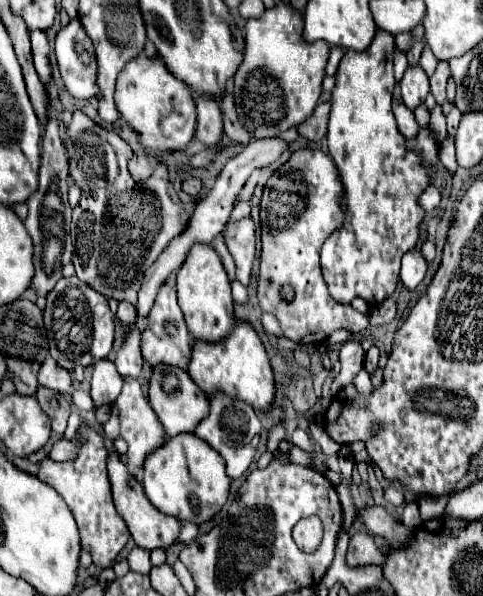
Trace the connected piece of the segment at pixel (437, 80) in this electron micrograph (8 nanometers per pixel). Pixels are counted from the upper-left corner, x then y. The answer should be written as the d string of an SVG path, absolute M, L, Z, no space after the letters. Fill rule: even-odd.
M439 61L437 65L437 71L431 75L431 91L437 99L437 103L445 103L447 101L447 93L445 93L445 85L447 85L447 79L451 75L451 69L449 69L449 63L447 61Z

